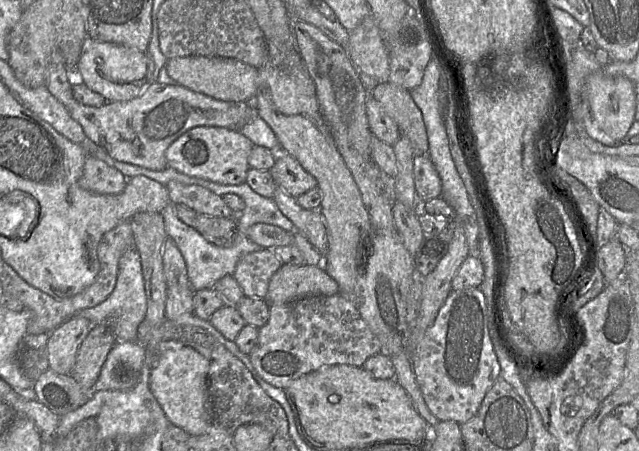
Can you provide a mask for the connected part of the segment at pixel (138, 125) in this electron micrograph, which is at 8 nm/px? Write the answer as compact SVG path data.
M64 64L52 66L47 78L49 92L58 99L67 109L71 117L78 122L86 138L103 148L110 157L117 161L126 162L154 171L161 171L167 167L165 151L182 134L198 126L218 126L229 129L238 129L250 120L258 117L254 106L248 101L230 102L221 101L192 91L179 84L164 85L159 82L152 83L140 95L128 101L106 102L99 107L87 106L75 100L72 93L74 70L69 70Z

